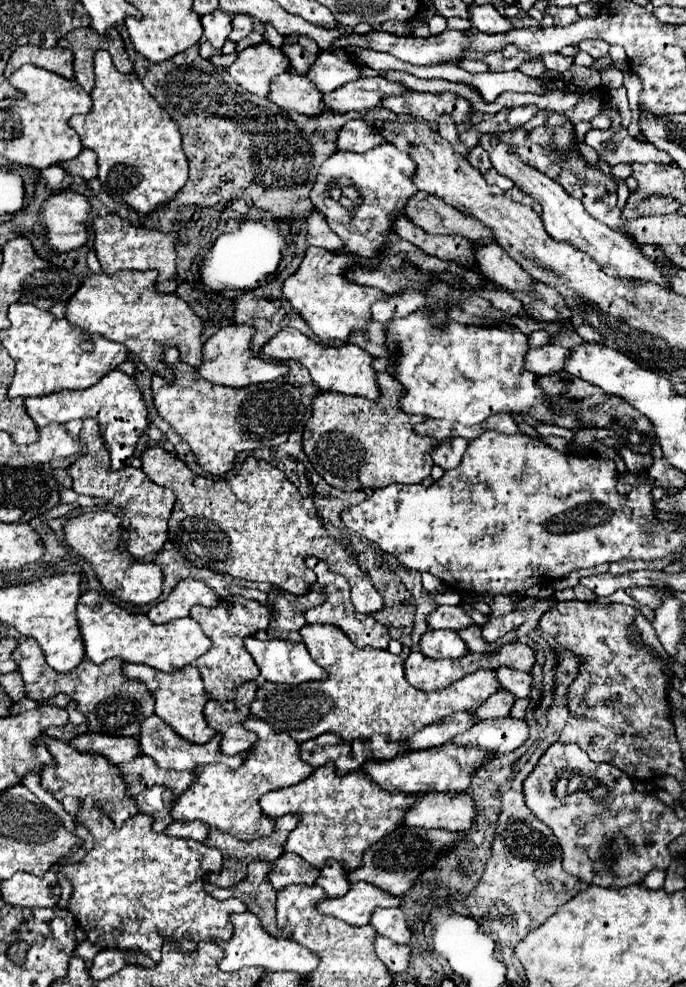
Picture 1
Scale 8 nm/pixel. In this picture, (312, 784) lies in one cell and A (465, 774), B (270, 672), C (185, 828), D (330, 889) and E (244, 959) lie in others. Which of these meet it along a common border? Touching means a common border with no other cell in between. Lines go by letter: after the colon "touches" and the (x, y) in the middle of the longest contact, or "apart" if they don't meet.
A: touches (386, 789)
B: apart
C: apart
D: touches (337, 862)
E: apart

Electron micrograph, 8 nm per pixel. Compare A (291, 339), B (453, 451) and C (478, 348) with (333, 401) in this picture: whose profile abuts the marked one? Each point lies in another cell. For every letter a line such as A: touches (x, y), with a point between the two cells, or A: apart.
A: touches (358, 395)
B: touches (431, 455)
C: touches (401, 395)

